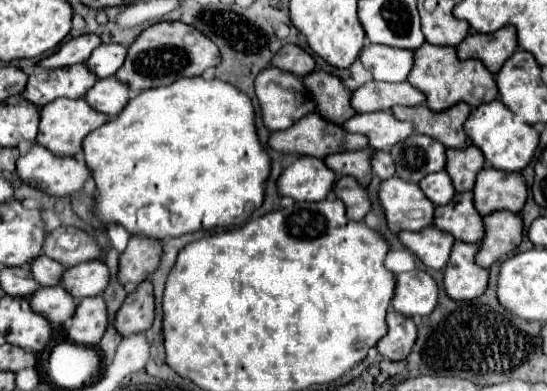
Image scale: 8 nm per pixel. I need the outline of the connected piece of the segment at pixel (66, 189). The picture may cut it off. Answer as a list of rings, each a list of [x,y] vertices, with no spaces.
[[[38,144],[16,160],[16,174],[24,184],[48,196],[70,196],[90,178],[90,170],[84,162],[54,156]]]

